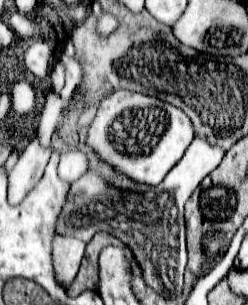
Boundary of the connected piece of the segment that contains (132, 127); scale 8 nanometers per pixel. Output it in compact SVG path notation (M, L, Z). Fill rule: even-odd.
M121 89L101 101L97 117L89 127L87 143L127 177L139 183L159 185L171 167L183 157L193 137L193 123L181 109L161 99Z

